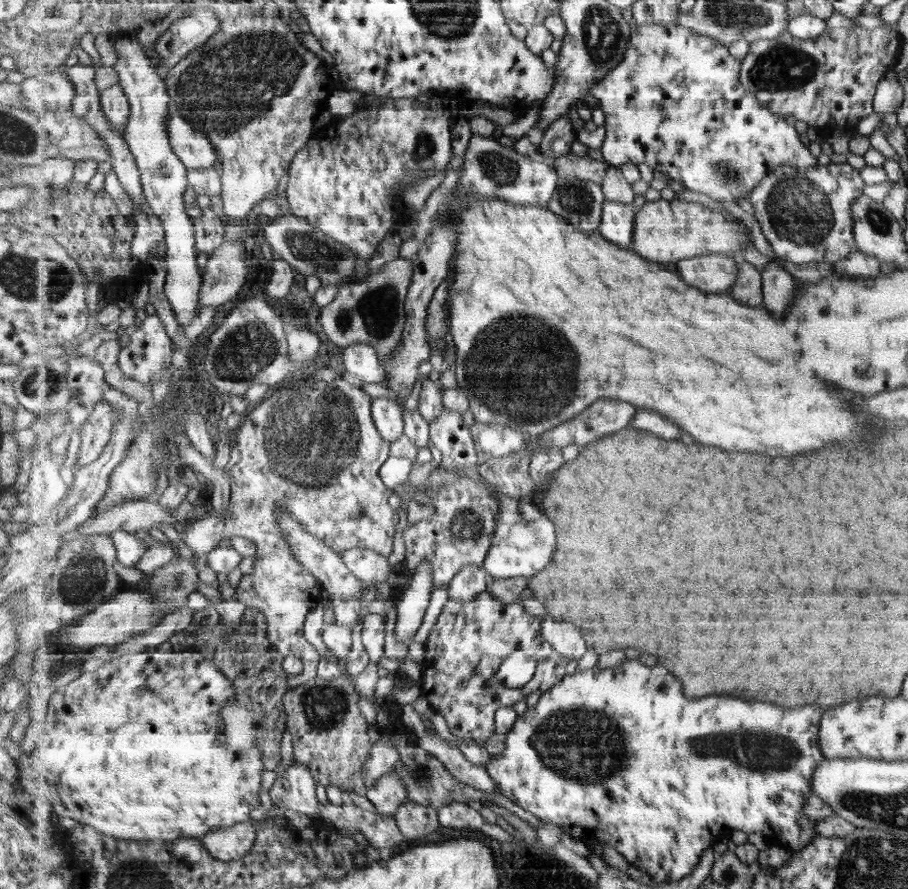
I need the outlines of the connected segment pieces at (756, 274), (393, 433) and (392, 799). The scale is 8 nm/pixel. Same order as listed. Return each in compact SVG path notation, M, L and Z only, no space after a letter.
M746 261L738 263L740 272L737 282L732 286L731 292L739 302L745 302L747 306L759 306L764 304L764 284L762 273Z
M389 398L372 401L372 416L375 427L387 442L397 442L403 434L403 406Z
M399 773L384 774L365 792L366 798L375 806L377 813L393 816L410 800L409 791Z

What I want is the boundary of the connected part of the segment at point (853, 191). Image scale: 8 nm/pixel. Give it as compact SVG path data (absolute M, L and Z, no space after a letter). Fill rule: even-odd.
M846 162L817 164L807 168L783 165L772 170L761 181L761 184L753 190L749 201L754 207L755 218L761 225L766 240L778 258L795 264L807 264L807 262L835 264L840 260L845 260L857 249L853 203L863 196L865 181L860 171Z

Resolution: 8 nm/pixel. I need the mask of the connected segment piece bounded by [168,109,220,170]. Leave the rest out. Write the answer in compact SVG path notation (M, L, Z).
M176 109L168 118L168 133L175 154L188 169L211 168L220 161L220 156L208 134L198 131Z

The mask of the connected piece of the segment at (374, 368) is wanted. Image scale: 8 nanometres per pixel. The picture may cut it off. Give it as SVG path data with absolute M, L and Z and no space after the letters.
M352 344L341 350L344 370L355 374L360 382L384 384L388 372L378 360L376 350L370 344Z

